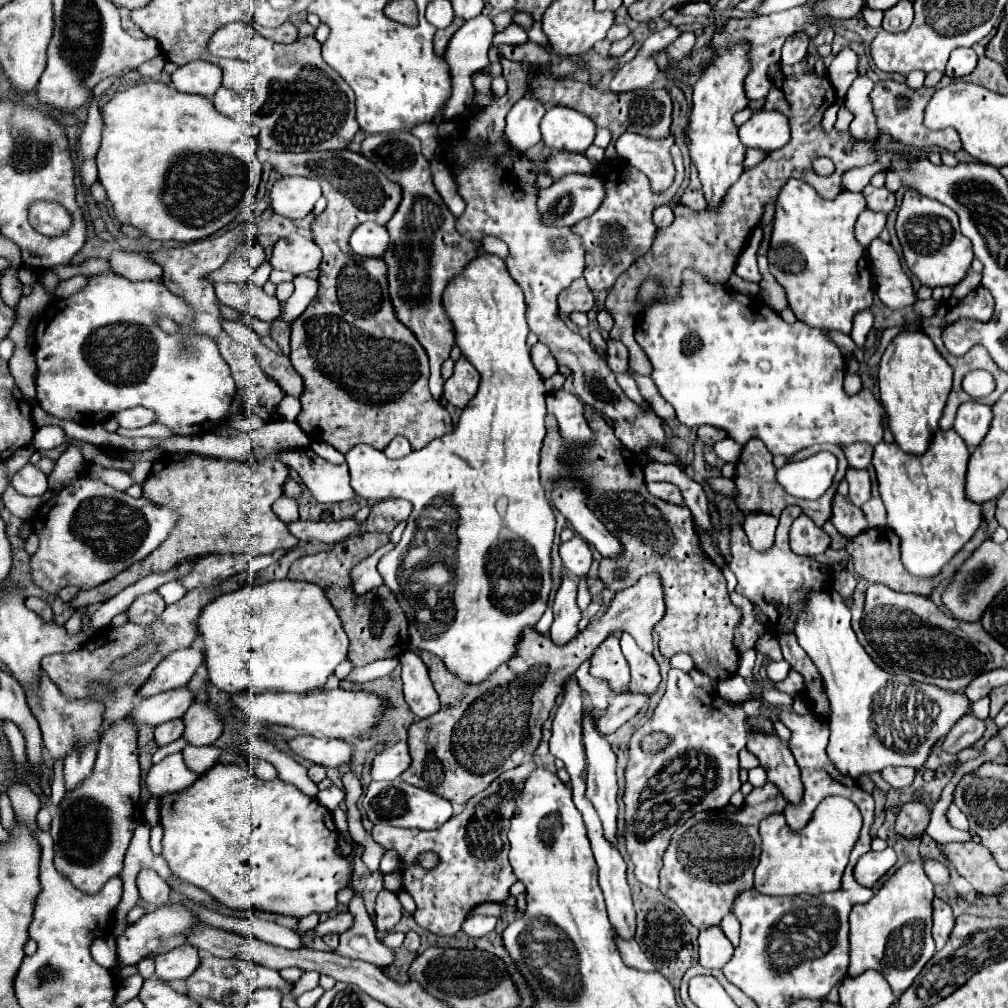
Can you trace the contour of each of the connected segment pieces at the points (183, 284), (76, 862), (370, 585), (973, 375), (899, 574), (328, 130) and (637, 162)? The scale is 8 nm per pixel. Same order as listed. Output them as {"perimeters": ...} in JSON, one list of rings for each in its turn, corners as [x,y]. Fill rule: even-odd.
{"perimeters":[[[[244,223],[244,225],[238,225],[236,229],[232,231],[226,231],[222,235],[216,235],[212,239],[200,239],[200,241],[194,241],[194,243],[186,243],[182,247],[174,247],[174,249],[158,249],[158,251],[152,251],[152,261],[158,263],[162,269],[164,269],[164,275],[162,275],[162,281],[164,285],[176,293],[176,295],[182,295],[186,297],[188,303],[192,303],[192,307],[198,311],[196,315],[196,321],[194,321],[194,329],[196,333],[200,335],[208,335],[212,339],[218,341],[218,345],[222,345],[222,341],[228,341],[224,329],[222,329],[222,315],[220,315],[220,303],[218,303],[218,297],[214,295],[214,287],[212,283],[206,279],[206,275],[210,275],[214,269],[218,269],[226,257],[238,249],[238,245],[242,243],[242,239],[254,229],[252,223]]],[[[128,717],[114,723],[110,729],[102,733],[100,745],[98,745],[98,757],[94,763],[92,773],[56,807],[56,817],[52,819],[50,835],[54,839],[54,867],[70,879],[70,883],[88,893],[96,895],[106,881],[112,877],[120,877],[124,867],[124,853],[128,849],[128,843],[134,835],[134,829],[140,825],[140,767],[138,767],[138,733],[128,725]]],[[[388,543],[388,545],[380,547],[378,551],[374,551],[370,557],[362,559],[358,565],[352,567],[352,571],[350,571],[352,591],[354,591],[358,597],[368,595],[372,589],[376,589],[376,587],[382,585],[382,577],[380,577],[380,573],[376,571],[376,563],[378,563],[378,559],[380,559],[384,553],[388,553],[388,551],[392,551],[392,549],[394,549],[394,545]]],[[[970,371],[962,381],[963,390],[972,398],[982,398],[994,391],[996,383],[988,371]]],[[[830,520],[823,525],[822,529],[828,533],[831,539],[830,547],[834,550],[845,550],[854,563],[854,571],[872,583],[882,583],[890,589],[912,589],[912,593],[918,593],[918,595],[930,595],[932,589],[942,583],[940,581],[942,575],[916,577],[904,569],[904,565],[900,561],[900,541],[898,541],[896,533],[892,533],[890,527],[868,529],[868,531],[862,531],[860,535],[856,535],[852,539],[842,537]]],[[[230,23],[218,29],[208,45],[208,51],[216,57],[242,59],[254,63],[258,75],[250,87],[254,93],[254,123],[260,127],[258,143],[268,151],[304,151],[304,149],[346,149],[354,133],[360,129],[354,117],[354,93],[350,85],[322,59],[320,43],[314,37],[298,39],[292,45],[280,45],[260,37],[250,25]]],[[[624,133],[616,141],[616,153],[632,167],[646,173],[652,189],[664,191],[674,181],[674,165],[670,159],[672,143],[672,137],[664,141],[648,141],[636,133]]]]}

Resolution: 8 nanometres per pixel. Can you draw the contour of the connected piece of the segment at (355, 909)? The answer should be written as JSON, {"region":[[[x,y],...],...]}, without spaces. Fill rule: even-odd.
{"region":[[[356,893],[356,897],[352,899],[352,903],[348,905],[350,913],[354,915],[354,923],[348,931],[344,931],[340,935],[340,947],[336,949],[338,955],[342,957],[350,957],[350,959],[360,959],[360,961],[368,961],[372,965],[384,967],[384,965],[392,965],[392,951],[388,947],[384,947],[378,937],[376,937],[376,929],[372,919],[368,917],[364,905],[362,905],[362,897]]]}

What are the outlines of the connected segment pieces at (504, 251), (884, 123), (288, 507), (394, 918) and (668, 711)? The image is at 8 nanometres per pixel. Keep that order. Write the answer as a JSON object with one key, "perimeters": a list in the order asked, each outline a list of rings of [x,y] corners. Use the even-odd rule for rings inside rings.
{"perimeters":[[[[490,235],[483,237],[483,250],[500,258],[507,257],[509,253],[507,245],[502,240]]],[[[882,81],[874,87],[872,91],[872,105],[874,105],[874,113],[876,113],[876,119],[878,119],[878,125],[880,125],[880,131],[886,131],[890,133],[894,139],[902,141],[904,145],[910,145],[914,149],[922,149],[922,147],[938,147],[938,149],[946,149],[950,153],[956,153],[962,143],[960,143],[960,137],[954,131],[930,131],[926,125],[924,125],[924,111],[926,111],[926,105],[930,101],[930,97],[938,91],[940,85],[928,89],[928,87],[922,87],[918,91],[912,91],[908,89],[906,85],[902,83],[894,83],[894,81]],[[904,97],[908,99],[908,105],[906,107],[900,107],[898,105],[898,99]]],[[[282,495],[274,502],[272,510],[285,524],[299,519],[298,503],[295,499],[288,499]],[[278,509],[280,509],[280,511],[278,511]]],[[[380,891],[376,897],[376,929],[384,931],[392,929],[402,917],[402,905],[398,903],[396,893]]],[[[678,669],[668,671],[666,693],[662,695],[652,717],[644,725],[640,725],[630,739],[630,761],[626,769],[626,847],[632,863],[636,865],[634,873],[640,883],[658,889],[662,855],[678,825],[684,825],[692,815],[696,815],[698,809],[710,811],[726,807],[730,797],[740,789],[742,783],[738,779],[738,751],[744,749],[746,737],[746,713],[742,711],[740,703],[732,703],[716,693],[704,691],[702,687],[694,685],[688,673],[682,673]],[[652,733],[664,733],[670,739],[670,743],[656,753],[644,751],[642,739]]]]}

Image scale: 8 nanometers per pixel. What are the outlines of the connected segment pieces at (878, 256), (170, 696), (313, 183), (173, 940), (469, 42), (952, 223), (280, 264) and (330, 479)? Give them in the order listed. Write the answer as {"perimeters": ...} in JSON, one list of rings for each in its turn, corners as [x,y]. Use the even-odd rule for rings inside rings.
{"perimeters":[[[[874,239],[868,245],[868,255],[872,261],[874,287],[880,301],[890,309],[912,307],[918,301],[918,297],[914,293],[912,281],[902,269],[896,251],[882,239]]],[[[184,687],[184,689],[174,689],[172,693],[158,693],[156,697],[144,699],[136,707],[136,711],[132,711],[130,717],[136,727],[142,725],[158,727],[166,721],[180,719],[190,705],[192,705],[192,693]]],[[[298,175],[280,177],[270,191],[272,211],[288,219],[302,219],[312,211],[320,195],[322,191],[316,179]]],[[[158,907],[152,913],[146,913],[142,919],[138,919],[134,925],[128,925],[124,933],[116,939],[116,955],[120,965],[138,965],[144,957],[154,957],[160,953],[166,953],[168,949],[174,949],[178,945],[184,945],[184,929],[188,925],[196,923],[192,913],[188,913],[184,907]]],[[[480,13],[478,17],[466,21],[466,23],[456,31],[456,35],[450,39],[448,49],[446,49],[446,55],[444,55],[444,57],[446,57],[446,63],[450,65],[450,73],[452,73],[452,97],[448,99],[446,109],[444,109],[444,117],[446,117],[446,119],[460,117],[460,115],[472,105],[472,99],[474,99],[472,75],[474,75],[474,71],[484,69],[484,67],[488,65],[488,49],[490,49],[490,45],[492,45],[494,35],[496,35],[496,27],[494,27],[490,15]]],[[[908,189],[898,209],[896,233],[902,243],[902,253],[908,269],[920,279],[922,285],[956,285],[968,273],[974,259],[972,243],[960,233],[958,215],[940,201],[928,199],[914,189]]],[[[290,235],[276,241],[270,257],[270,265],[274,269],[290,271],[294,275],[318,269],[320,261],[322,261],[320,247],[312,239],[306,239],[302,235]]],[[[302,449],[300,453],[282,453],[276,459],[298,471],[302,483],[310,489],[318,503],[338,503],[354,497],[346,463],[332,465],[316,457],[312,449]]]]}

